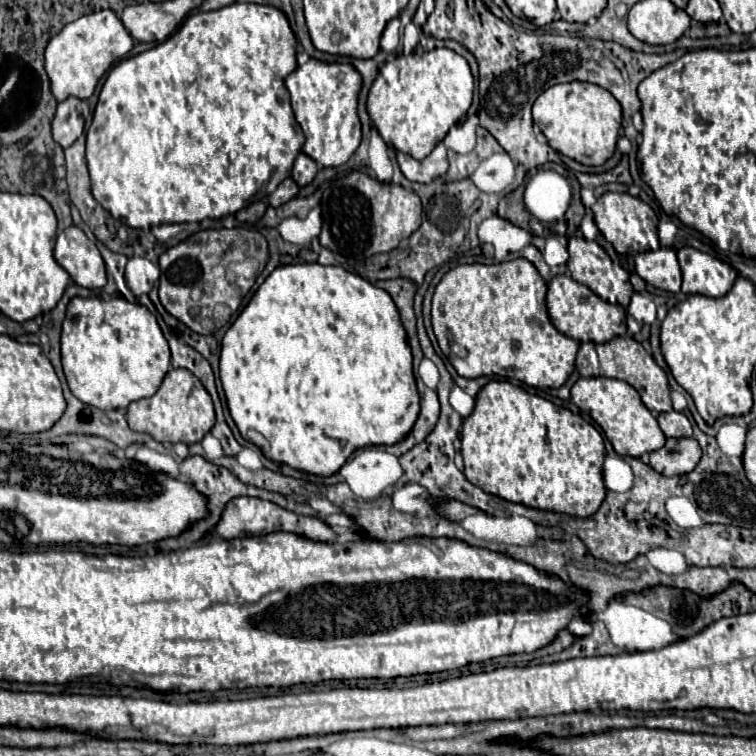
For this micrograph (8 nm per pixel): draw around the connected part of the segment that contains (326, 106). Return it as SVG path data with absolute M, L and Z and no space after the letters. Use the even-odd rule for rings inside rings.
M309 59L299 65L285 85L291 93L291 105L297 123L305 133L303 153L321 167L339 167L349 161L361 143L361 121L357 115L361 75L347 63L321 63Z

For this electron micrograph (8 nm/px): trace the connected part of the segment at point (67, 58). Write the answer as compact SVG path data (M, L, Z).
M97 11L67 23L45 49L45 71L51 81L51 93L61 103L69 97L89 99L103 73L133 47L133 39L113 11Z

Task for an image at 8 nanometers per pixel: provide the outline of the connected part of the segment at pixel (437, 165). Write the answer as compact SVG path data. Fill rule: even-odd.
M439 143L425 159L417 161L407 153L397 151L397 163L401 173L409 179L409 181L417 181L417 183L431 183L435 177L445 175L449 163L447 163L447 149L443 143Z

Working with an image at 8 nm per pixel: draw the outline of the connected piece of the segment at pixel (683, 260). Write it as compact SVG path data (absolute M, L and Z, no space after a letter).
M683 247L677 251L679 265L683 271L683 293L685 295L707 295L721 297L729 293L737 279L737 271L707 253L701 253L693 247Z

